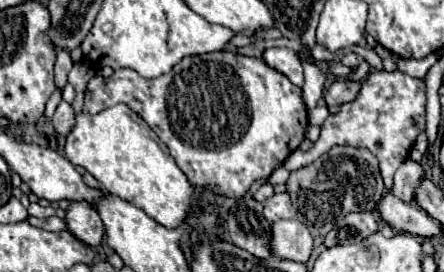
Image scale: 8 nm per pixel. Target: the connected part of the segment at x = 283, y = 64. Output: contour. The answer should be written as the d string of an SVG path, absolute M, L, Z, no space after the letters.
M274 47L274 49L266 49L262 59L268 67L286 75L294 85L298 85L298 87L304 85L304 71L302 71L302 63L300 63L296 51L286 49L286 47Z

